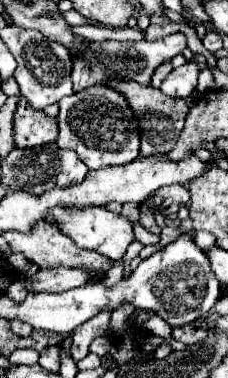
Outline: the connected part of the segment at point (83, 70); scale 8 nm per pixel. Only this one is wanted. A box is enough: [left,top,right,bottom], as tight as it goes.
[71,32,187,92]

